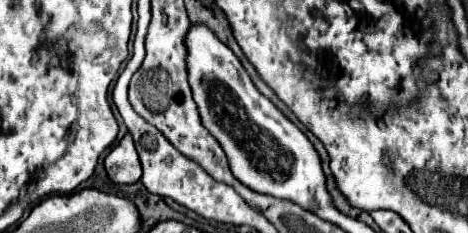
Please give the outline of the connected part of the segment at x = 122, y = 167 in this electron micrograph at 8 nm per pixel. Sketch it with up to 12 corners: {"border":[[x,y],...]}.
{"border":[[127,133],[105,157],[113,183],[137,183],[141,161]]}

